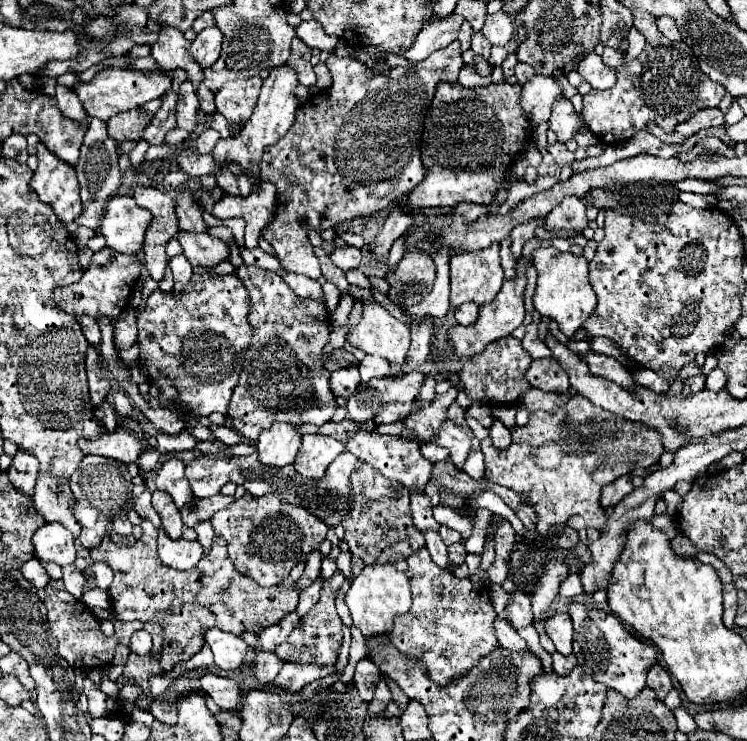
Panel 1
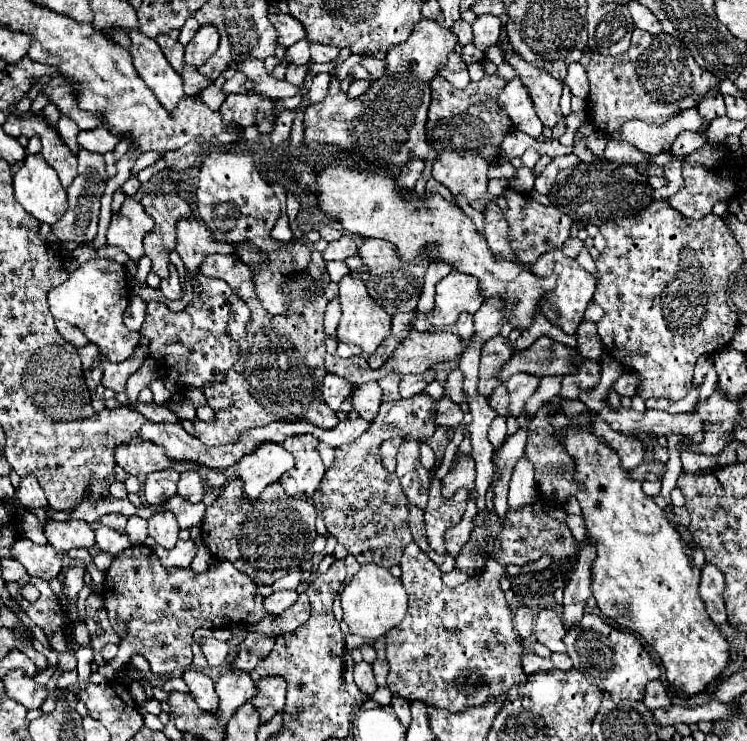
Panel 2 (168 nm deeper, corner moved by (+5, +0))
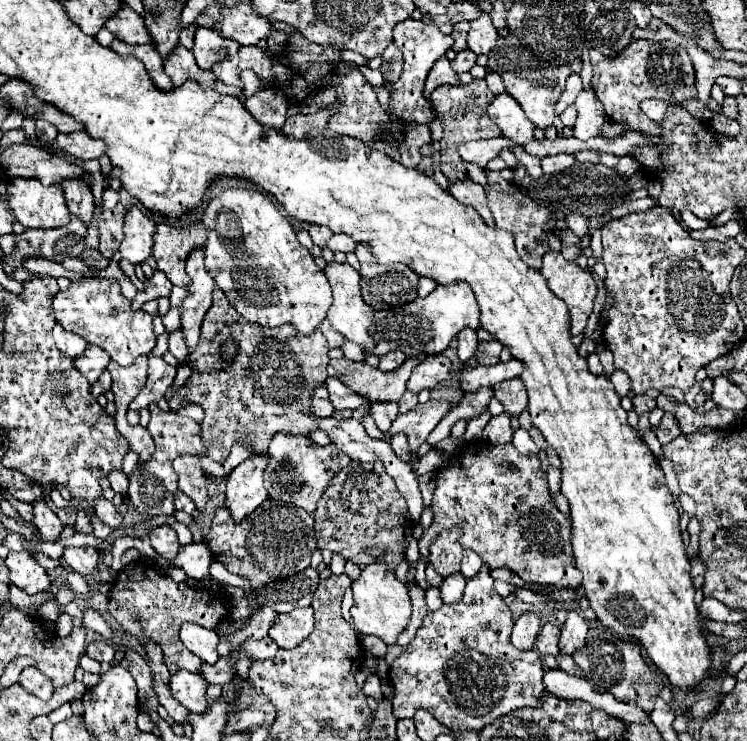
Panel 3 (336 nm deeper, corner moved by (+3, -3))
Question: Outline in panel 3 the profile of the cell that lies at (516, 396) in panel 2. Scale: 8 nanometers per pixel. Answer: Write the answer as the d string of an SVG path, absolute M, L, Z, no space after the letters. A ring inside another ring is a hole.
M519 378L505 380L503 384L495 386L495 398L505 406L505 412L515 418L527 408L527 390Z

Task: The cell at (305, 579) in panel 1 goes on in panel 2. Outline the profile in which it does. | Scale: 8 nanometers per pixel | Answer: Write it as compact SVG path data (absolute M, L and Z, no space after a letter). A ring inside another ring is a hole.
M275 591L273 595L265 597L263 607L269 615L281 615L287 607L291 607L297 601L297 591Z

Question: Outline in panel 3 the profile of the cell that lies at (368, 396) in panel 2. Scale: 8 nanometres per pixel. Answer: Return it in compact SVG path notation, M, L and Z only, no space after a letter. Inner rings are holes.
M327 378L327 388L329 388L329 396L331 396L331 402L337 410L343 410L343 408L349 408L349 410L357 410L357 408L365 408L369 410L371 408L371 400L367 400L367 396L361 396L357 392L353 392L351 388L347 388L341 380L335 380L335 378Z

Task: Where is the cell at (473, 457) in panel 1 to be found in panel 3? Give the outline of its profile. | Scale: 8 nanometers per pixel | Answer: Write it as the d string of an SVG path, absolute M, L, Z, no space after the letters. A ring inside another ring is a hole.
M453 526L449 530L439 532L429 546L429 560L443 578L459 570L461 550L463 550L459 544L459 538L461 538L461 528Z

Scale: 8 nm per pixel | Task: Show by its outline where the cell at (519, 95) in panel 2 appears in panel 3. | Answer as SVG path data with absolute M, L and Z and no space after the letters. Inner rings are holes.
M507 92L495 96L495 100L487 108L487 114L501 128L503 136L517 142L519 146L523 146L535 138L533 136L535 124L525 116L523 108Z

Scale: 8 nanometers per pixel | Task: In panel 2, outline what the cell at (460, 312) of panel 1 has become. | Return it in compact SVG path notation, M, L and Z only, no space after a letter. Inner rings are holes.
M461 315L457 321L457 335L461 335L463 339L469 339L473 335L473 315Z

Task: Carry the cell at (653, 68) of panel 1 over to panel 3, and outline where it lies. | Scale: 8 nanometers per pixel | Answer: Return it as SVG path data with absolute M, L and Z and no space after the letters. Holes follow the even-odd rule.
M637 38L615 58L591 52L591 64L593 64L591 88L603 102L609 120L625 126L627 130L639 130L645 134L661 136L661 126L649 120L639 108L639 104L645 98L661 98L667 104L681 104L697 98L693 62L687 50L671 40L653 42L647 38Z

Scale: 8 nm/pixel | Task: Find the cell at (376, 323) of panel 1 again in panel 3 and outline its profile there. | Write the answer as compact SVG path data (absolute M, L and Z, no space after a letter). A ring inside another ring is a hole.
M337 262L329 264L325 274L327 274L329 284L333 288L333 304L327 312L327 318L333 326L333 330L339 332L341 336L345 336L347 340L359 344L365 352L373 352L375 340L369 334L369 326L375 320L375 310L369 304L365 304L361 298L361 274L355 268L351 268L347 262L345 264L337 264Z

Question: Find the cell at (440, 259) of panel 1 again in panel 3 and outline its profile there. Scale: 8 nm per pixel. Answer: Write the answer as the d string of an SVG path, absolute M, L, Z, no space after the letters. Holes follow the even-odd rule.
M393 350L393 352L387 352L385 356L379 358L379 370L395 370L399 368L399 364L403 364L407 360L407 356L401 352L401 350Z

